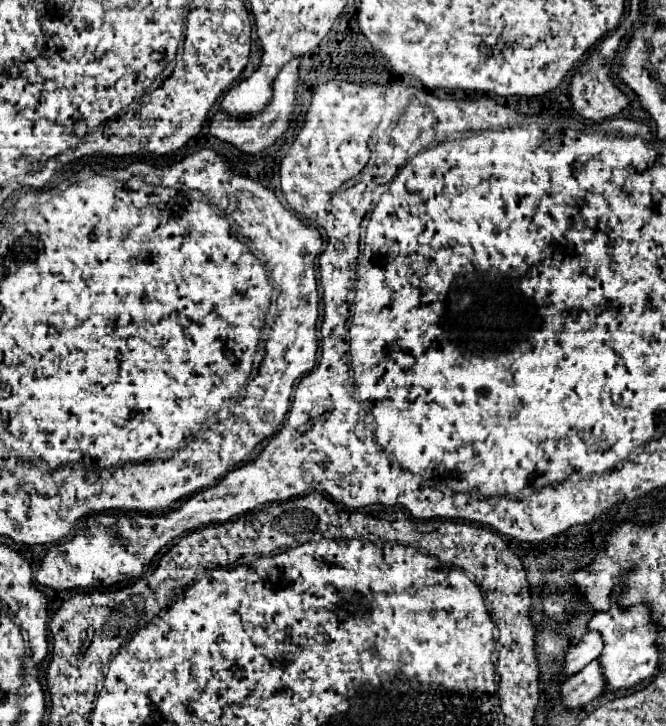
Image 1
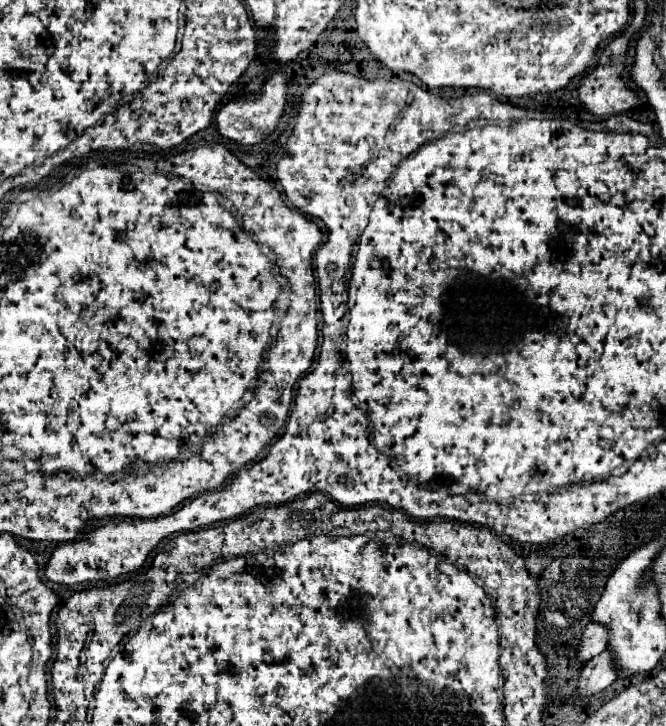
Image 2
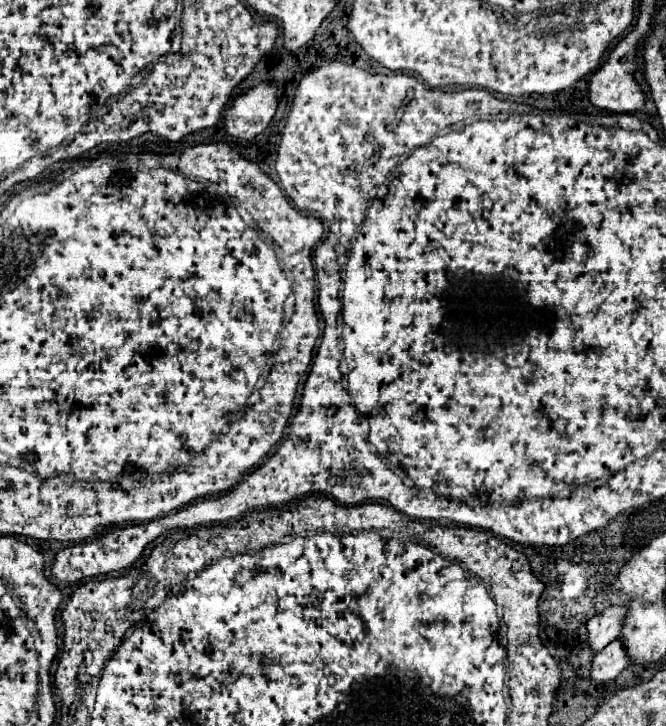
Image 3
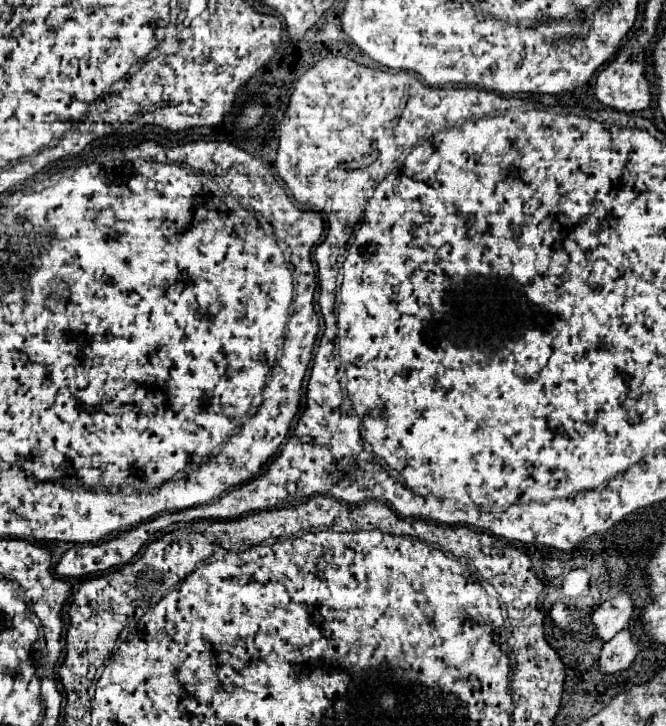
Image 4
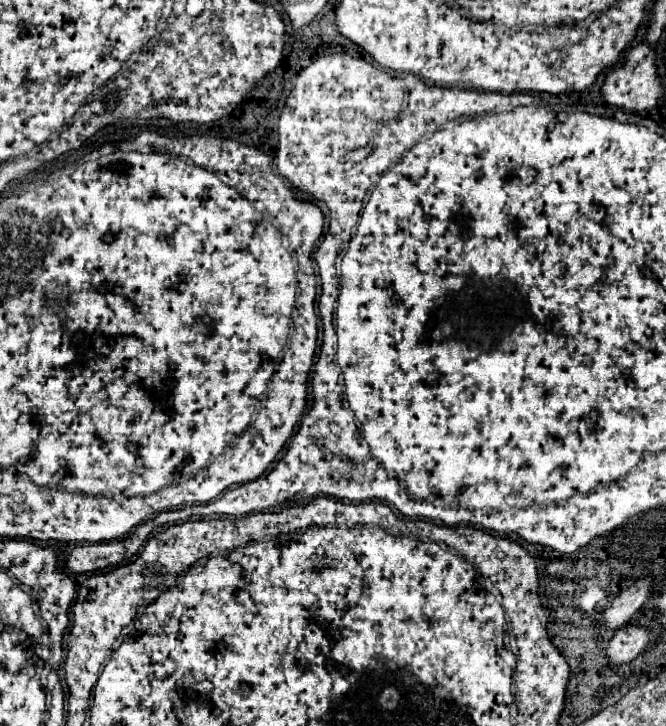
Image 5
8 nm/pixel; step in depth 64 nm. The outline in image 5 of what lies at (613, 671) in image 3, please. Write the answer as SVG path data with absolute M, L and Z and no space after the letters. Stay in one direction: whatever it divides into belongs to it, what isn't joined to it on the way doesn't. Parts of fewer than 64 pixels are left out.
M624 626L620 628L608 648L606 648L606 658L610 666L622 666L632 662L646 646L648 642L648 632L640 626Z

